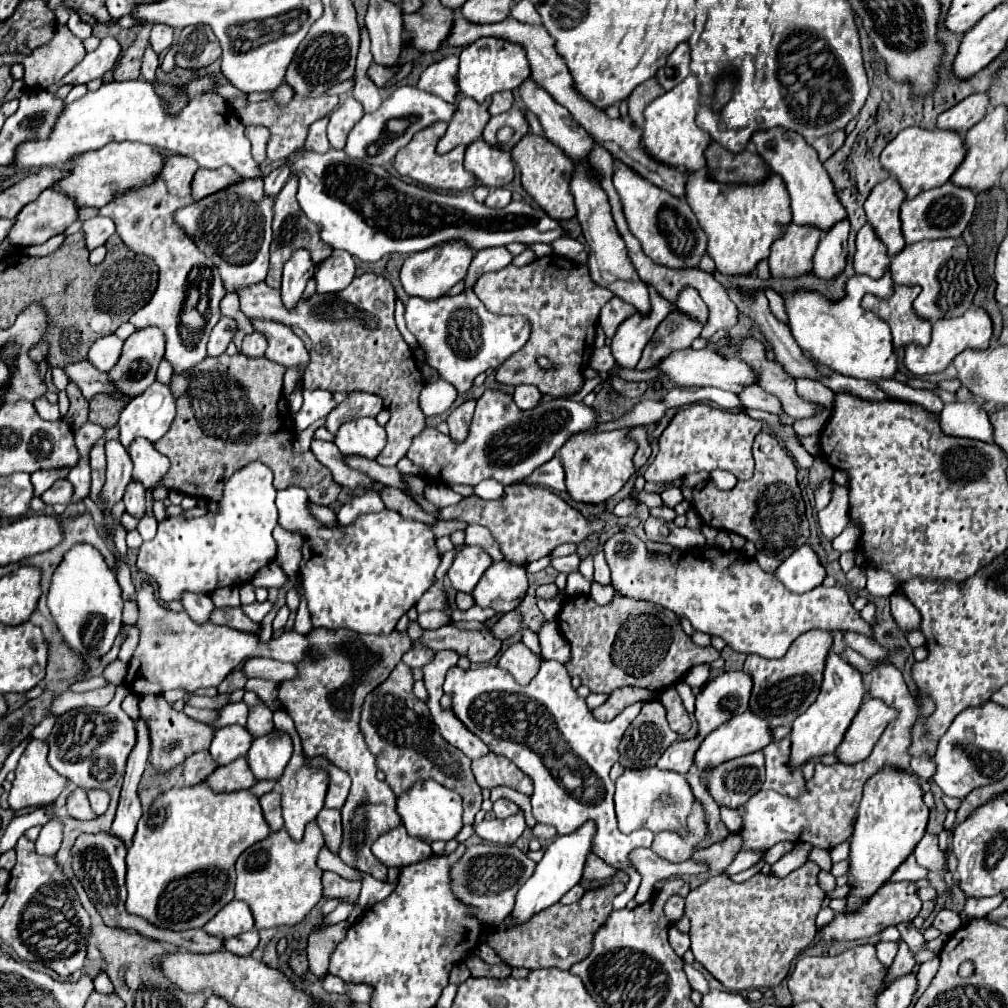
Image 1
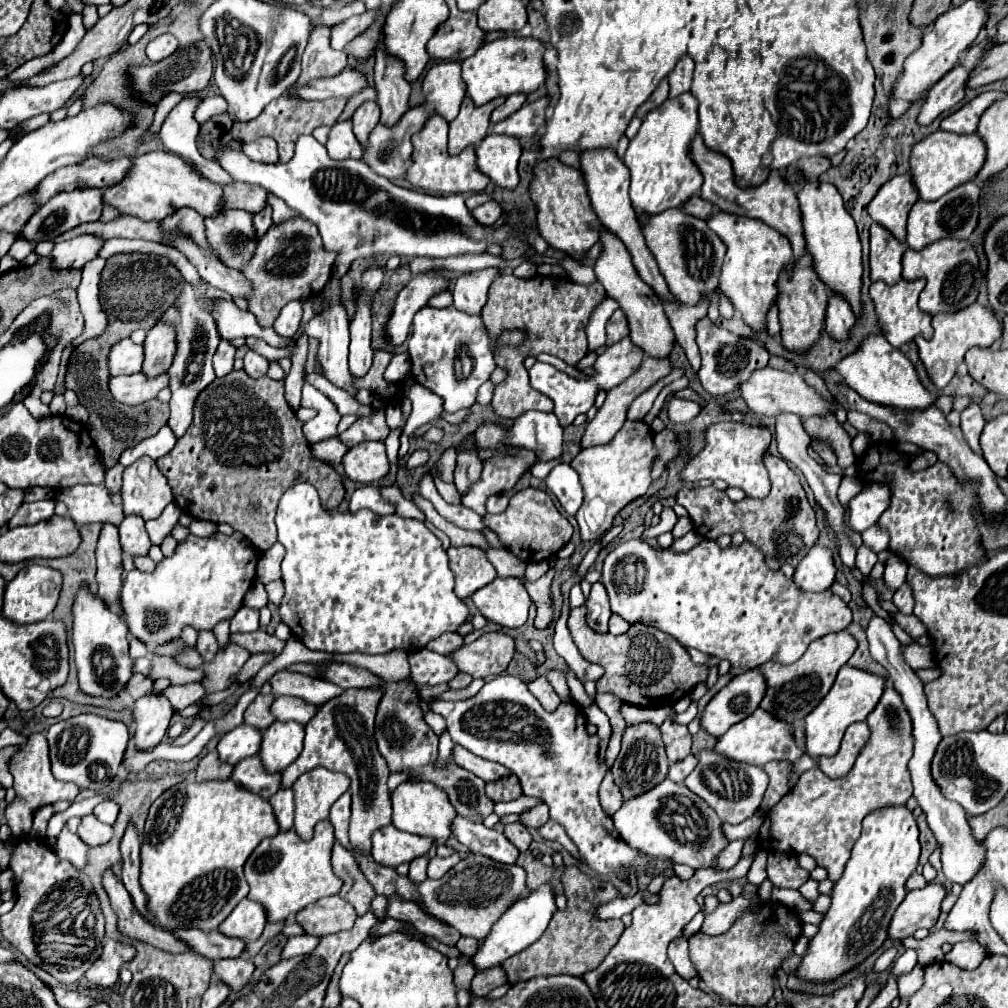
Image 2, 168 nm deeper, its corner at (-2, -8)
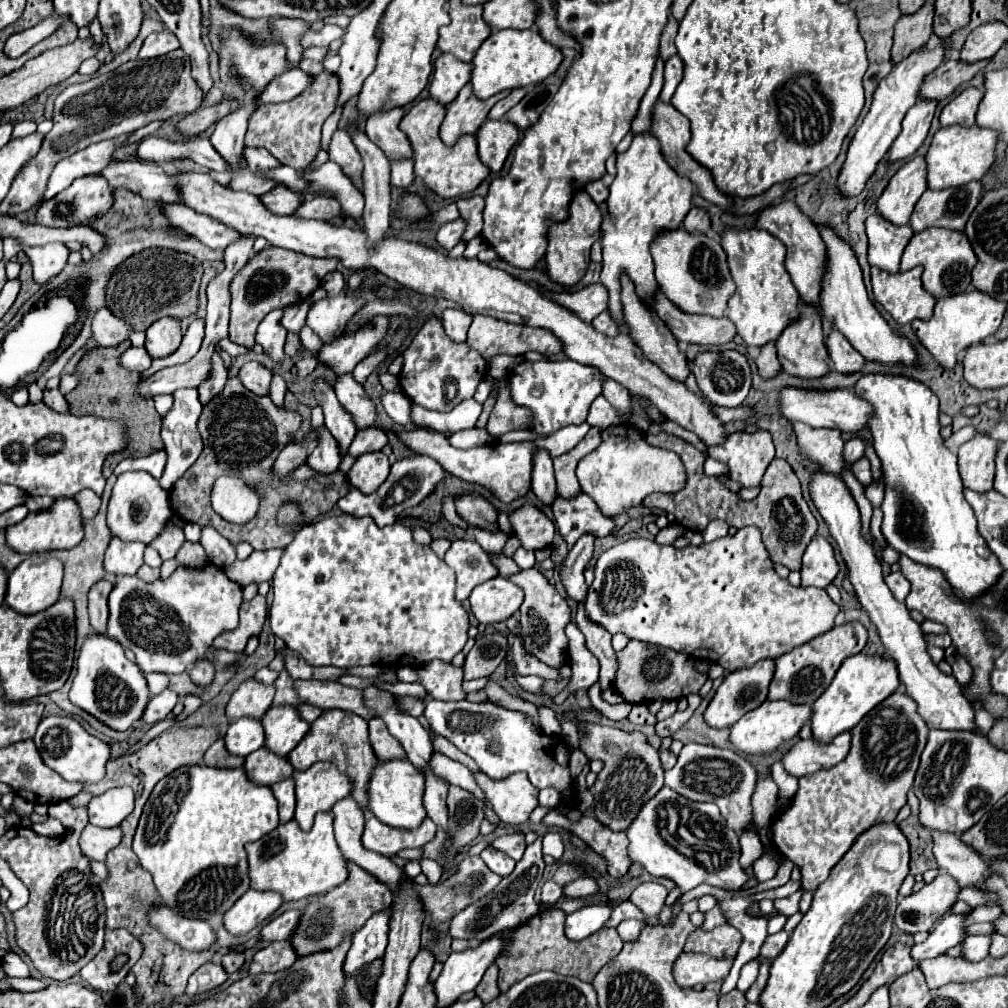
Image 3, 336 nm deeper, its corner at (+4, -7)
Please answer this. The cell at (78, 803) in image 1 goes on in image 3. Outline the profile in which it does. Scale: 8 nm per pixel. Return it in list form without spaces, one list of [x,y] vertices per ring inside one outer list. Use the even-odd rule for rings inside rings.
[[[86,824],[86,828],[80,834],[80,848],[88,858],[104,862],[106,852],[118,846],[120,838],[120,828],[98,828],[94,824]]]

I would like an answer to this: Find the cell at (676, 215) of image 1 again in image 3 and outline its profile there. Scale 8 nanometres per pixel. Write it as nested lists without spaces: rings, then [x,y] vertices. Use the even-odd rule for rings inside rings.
[[[682,228],[662,230],[654,236],[650,252],[656,264],[656,280],[662,284],[662,292],[678,308],[690,314],[708,314],[722,318],[726,312],[726,302],[732,296],[736,284],[728,272],[726,254],[718,240],[708,238],[702,232],[686,232]]]

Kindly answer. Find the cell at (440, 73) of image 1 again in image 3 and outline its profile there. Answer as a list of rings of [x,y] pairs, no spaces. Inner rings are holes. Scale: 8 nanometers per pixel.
[[[442,54],[434,62],[432,82],[430,82],[430,98],[442,106],[448,106],[454,96],[458,96],[460,88],[470,80],[472,64],[460,62],[450,54]]]

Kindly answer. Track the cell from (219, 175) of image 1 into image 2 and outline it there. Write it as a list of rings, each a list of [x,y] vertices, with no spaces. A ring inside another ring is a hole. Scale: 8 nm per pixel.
[[[232,183],[224,187],[224,203],[230,209],[242,209],[256,215],[260,209],[268,207],[268,191],[260,189],[258,185]]]

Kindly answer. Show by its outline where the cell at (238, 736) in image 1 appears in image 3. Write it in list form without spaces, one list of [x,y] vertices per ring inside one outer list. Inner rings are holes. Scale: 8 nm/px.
[[[240,718],[238,722],[230,724],[224,736],[226,750],[234,756],[248,756],[250,752],[262,748],[262,740],[264,740],[262,724],[250,718]]]

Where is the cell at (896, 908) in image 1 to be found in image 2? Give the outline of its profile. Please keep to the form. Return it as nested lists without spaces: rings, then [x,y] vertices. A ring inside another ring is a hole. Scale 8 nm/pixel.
[[[928,883],[924,889],[910,891],[902,905],[896,909],[888,935],[890,939],[904,939],[918,929],[932,929],[940,917],[940,905],[946,889],[938,883]]]

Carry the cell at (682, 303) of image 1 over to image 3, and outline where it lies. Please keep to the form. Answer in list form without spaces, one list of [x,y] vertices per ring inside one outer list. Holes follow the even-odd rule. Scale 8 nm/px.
[[[736,348],[726,350],[722,354],[720,352],[700,352],[692,362],[692,372],[698,380],[700,390],[718,406],[728,406],[728,408],[740,406],[752,386],[752,370],[750,370],[748,358]]]

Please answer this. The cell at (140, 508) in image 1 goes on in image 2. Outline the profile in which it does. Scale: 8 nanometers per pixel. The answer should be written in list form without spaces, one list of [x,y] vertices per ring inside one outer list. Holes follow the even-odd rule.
[[[134,515],[126,517],[118,529],[120,529],[120,545],[124,553],[132,557],[148,555],[148,549],[152,547],[152,543],[148,539],[144,521],[140,517],[134,517]]]

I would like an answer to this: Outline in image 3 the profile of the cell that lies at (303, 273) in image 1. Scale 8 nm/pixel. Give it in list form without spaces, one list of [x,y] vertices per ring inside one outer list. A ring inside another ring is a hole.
[[[274,308],[258,326],[256,342],[264,346],[274,360],[282,360],[284,356],[284,342],[286,342],[286,328],[282,326],[284,308]]]

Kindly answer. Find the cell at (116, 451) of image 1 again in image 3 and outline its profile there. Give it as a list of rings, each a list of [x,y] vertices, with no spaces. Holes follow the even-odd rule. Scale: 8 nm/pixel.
[[[98,580],[88,594],[90,600],[90,624],[96,632],[106,632],[106,622],[108,622],[108,594],[112,590],[112,584],[108,580]]]

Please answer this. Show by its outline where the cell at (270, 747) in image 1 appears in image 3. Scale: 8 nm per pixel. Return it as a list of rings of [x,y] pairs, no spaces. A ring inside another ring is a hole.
[[[286,704],[270,708],[262,718],[262,726],[266,732],[264,746],[282,758],[286,758],[298,746],[310,728],[310,724],[296,714],[296,708]]]

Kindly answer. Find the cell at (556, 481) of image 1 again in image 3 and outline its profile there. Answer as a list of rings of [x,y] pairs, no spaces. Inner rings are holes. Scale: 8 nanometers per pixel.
[[[578,492],[572,498],[556,496],[552,510],[556,526],[568,542],[568,548],[574,546],[582,532],[592,532],[594,536],[608,536],[614,528],[614,522],[602,516],[594,500],[584,492]]]

